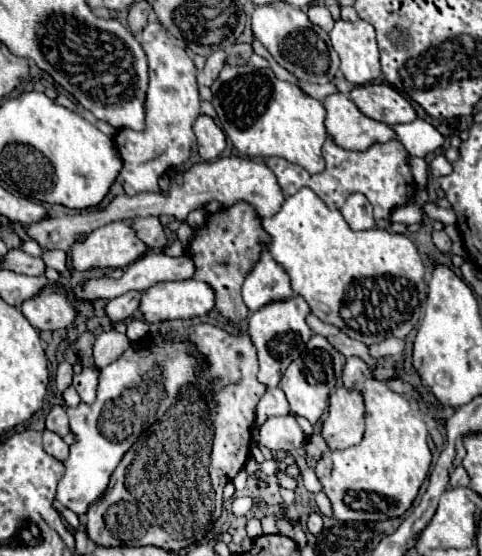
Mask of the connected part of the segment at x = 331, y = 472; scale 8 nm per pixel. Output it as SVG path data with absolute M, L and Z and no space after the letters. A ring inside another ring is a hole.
M349 357L343 367L343 385L359 389L365 397L365 435L355 447L327 451L315 465L317 479L331 499L339 521L385 521L403 515L415 501L431 467L427 425L411 403L371 377L371 369L359 357Z

